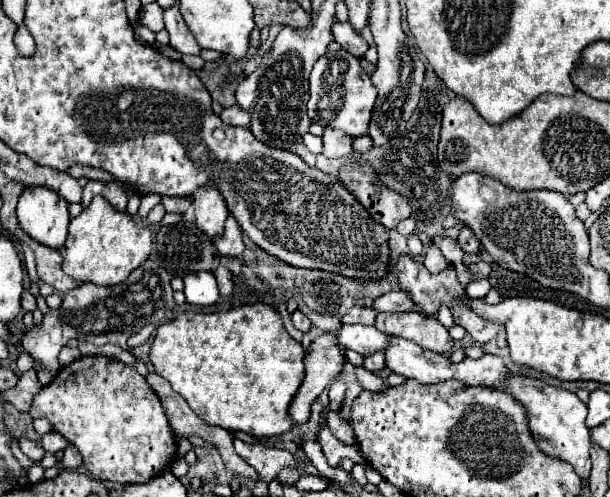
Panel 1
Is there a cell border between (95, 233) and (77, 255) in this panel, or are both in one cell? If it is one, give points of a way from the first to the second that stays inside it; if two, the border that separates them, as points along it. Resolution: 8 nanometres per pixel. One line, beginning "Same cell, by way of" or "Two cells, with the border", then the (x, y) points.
Same cell, by way of (84, 243)

